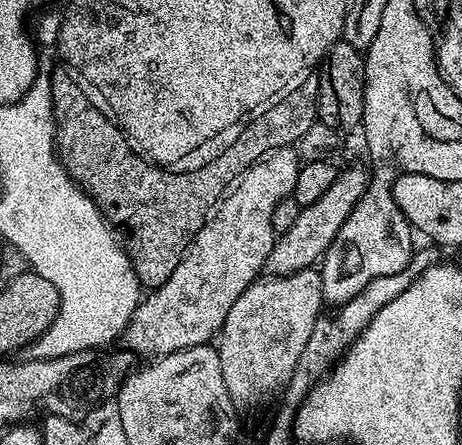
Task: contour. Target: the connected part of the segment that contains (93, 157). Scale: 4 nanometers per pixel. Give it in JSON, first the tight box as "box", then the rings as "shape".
{"box":[50,67,320,290],"shape":[[[59,67],[51,69],[50,72],[52,119],[56,122],[54,139],[58,159],[68,171],[70,179],[80,185],[81,190],[100,207],[104,219],[122,233],[122,243],[132,263],[134,274],[140,279],[141,285],[148,290],[162,286],[162,282],[166,282],[166,278],[174,274],[174,266],[182,262],[184,251],[191,246],[198,230],[202,230],[202,226],[208,220],[208,213],[219,203],[219,198],[227,191],[228,185],[239,180],[249,166],[267,156],[269,152],[299,145],[302,134],[306,134],[306,130],[310,130],[310,126],[318,120],[316,93],[320,91],[320,77],[315,71],[311,71],[300,75],[278,99],[251,115],[241,125],[239,129],[241,132],[225,150],[221,160],[211,159],[208,167],[199,173],[188,172],[185,176],[168,176],[154,168],[145,167],[140,160],[133,159],[124,146],[124,141],[116,134],[116,130],[109,127],[109,124],[88,106],[87,100],[84,100],[82,95],[79,79],[67,67]]]}

